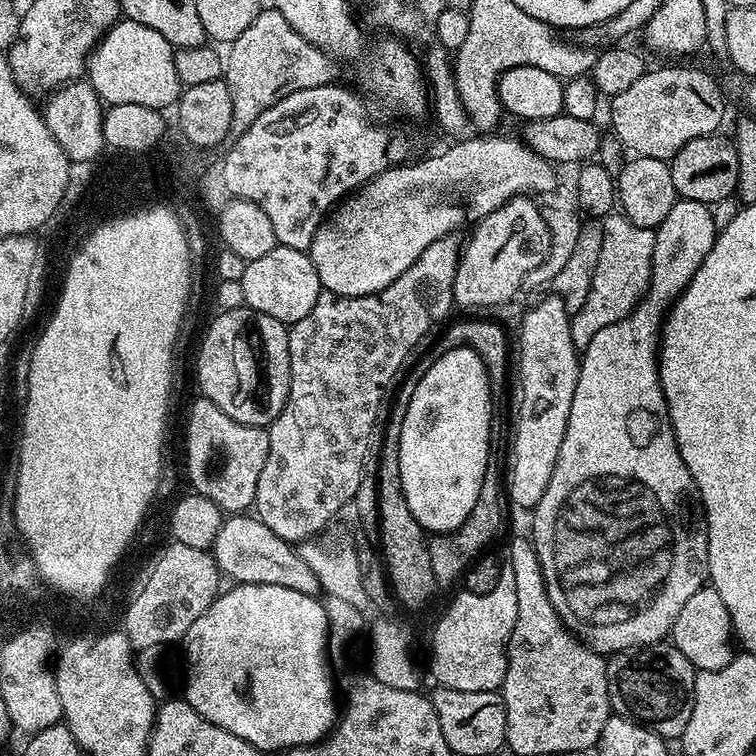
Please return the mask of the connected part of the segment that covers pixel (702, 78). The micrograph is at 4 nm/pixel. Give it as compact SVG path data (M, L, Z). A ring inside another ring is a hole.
M660 68L657 72L647 71L645 76L630 90L622 90L622 94L611 97L612 128L616 136L632 151L633 157L645 156L658 158L668 162L686 146L686 142L694 142L694 138L710 136L721 131L720 123L724 120L724 92L716 85L716 80L708 72L700 68Z

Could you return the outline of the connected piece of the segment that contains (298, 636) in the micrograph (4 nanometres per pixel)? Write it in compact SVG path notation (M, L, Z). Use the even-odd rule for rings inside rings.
M236 584L232 589L221 591L220 595L207 610L184 631L182 645L188 655L188 681L184 684L183 699L202 718L214 722L214 726L222 726L230 734L250 742L250 746L260 749L261 753L283 753L286 748L306 748L309 744L319 744L332 731L338 719L338 700L332 697L332 676L328 673L329 654L326 651L328 635L327 614L323 603L316 596L307 596L298 590L290 590L286 586L270 586L269 584Z

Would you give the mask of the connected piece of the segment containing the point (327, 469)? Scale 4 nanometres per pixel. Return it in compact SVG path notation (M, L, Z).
M451 234L438 238L406 274L390 282L381 292L369 296L335 296L332 292L321 291L318 302L314 302L314 310L288 328L288 401L267 429L270 454L266 466L262 466L262 474L258 474L254 505L258 519L287 544L300 546L311 541L311 536L318 535L347 504L349 507L355 501L358 486L366 479L364 463L368 460L368 447L375 436L377 439L386 401L402 369L409 363L408 355L439 320L449 319L448 311L453 311L452 287L462 251L462 240L458 237Z

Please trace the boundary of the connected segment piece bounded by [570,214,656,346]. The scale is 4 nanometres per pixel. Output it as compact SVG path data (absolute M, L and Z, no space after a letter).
M609 214L602 221L604 237L601 253L595 257L589 294L582 308L570 316L570 338L574 338L578 346L589 344L602 330L626 318L641 299L652 275L655 231L631 224L623 214Z

